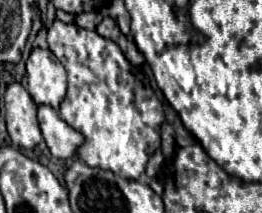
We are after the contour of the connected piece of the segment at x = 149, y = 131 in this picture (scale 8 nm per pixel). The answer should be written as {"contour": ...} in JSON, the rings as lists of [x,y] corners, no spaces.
{"contour":[[[56,20],[48,30],[48,46],[68,72],[68,92],[60,102],[58,114],[64,122],[68,122],[76,132],[84,136],[84,142],[76,150],[78,158],[82,158],[88,166],[98,166],[112,170],[122,178],[138,180],[146,170],[148,158],[156,148],[160,148],[160,124],[164,122],[162,104],[150,88],[146,76],[124,58],[116,42],[106,40],[98,32],[84,30],[76,24],[62,24],[60,20]]]}

